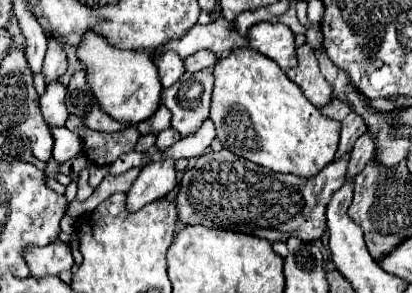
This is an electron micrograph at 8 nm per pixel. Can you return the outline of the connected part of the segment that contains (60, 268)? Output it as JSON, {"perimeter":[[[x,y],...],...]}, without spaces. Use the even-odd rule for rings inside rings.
{"perimeter":[[[54,241],[46,247],[30,247],[24,251],[24,259],[32,271],[32,277],[60,275],[74,267],[70,245],[64,241]]]}

